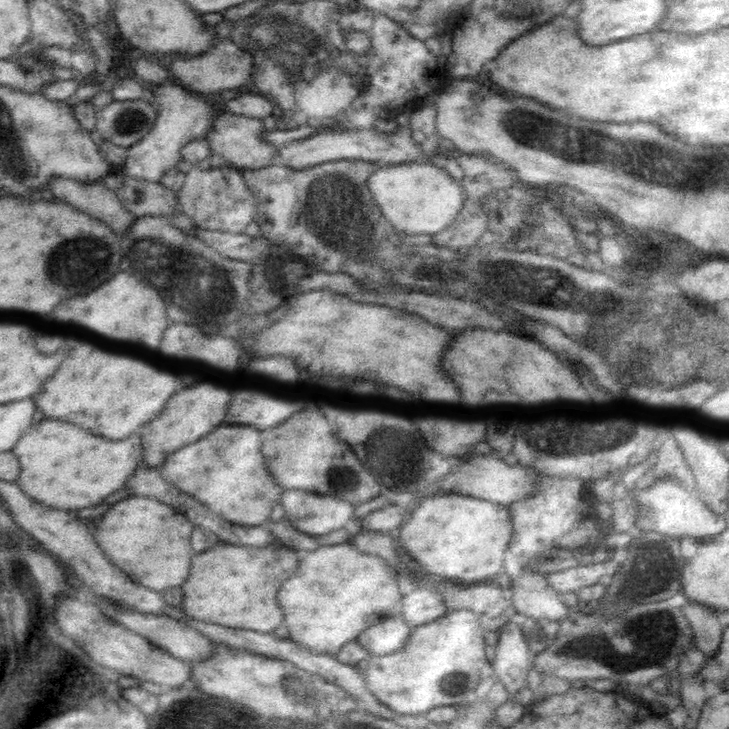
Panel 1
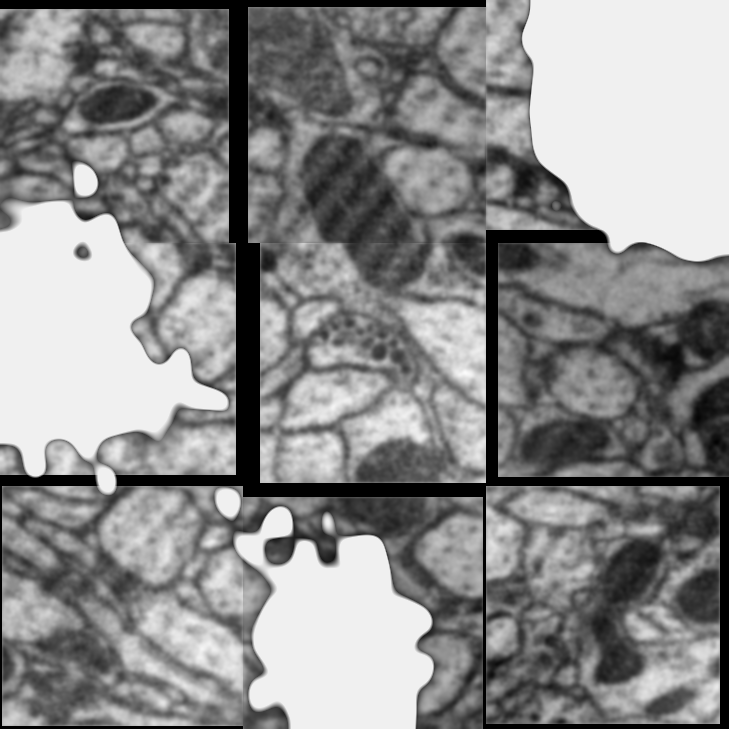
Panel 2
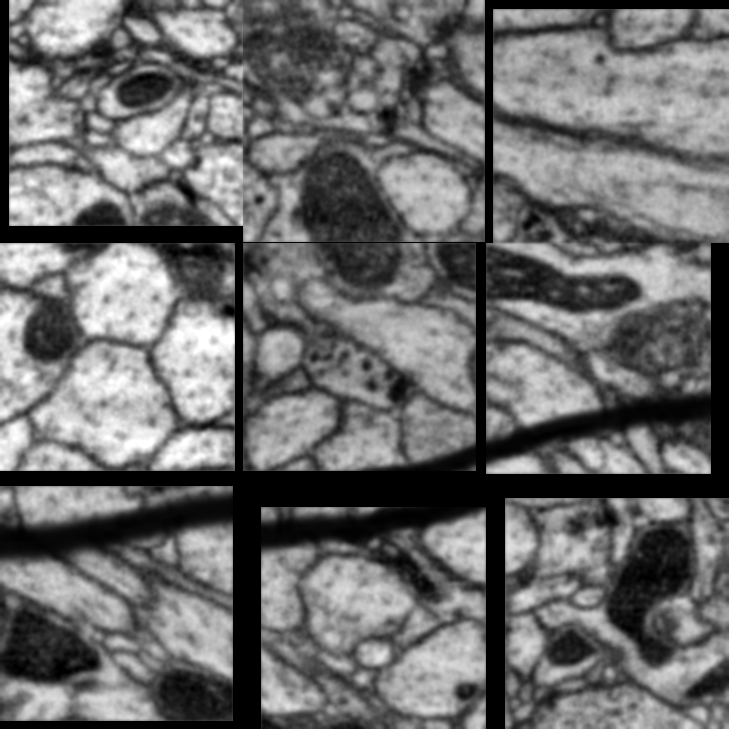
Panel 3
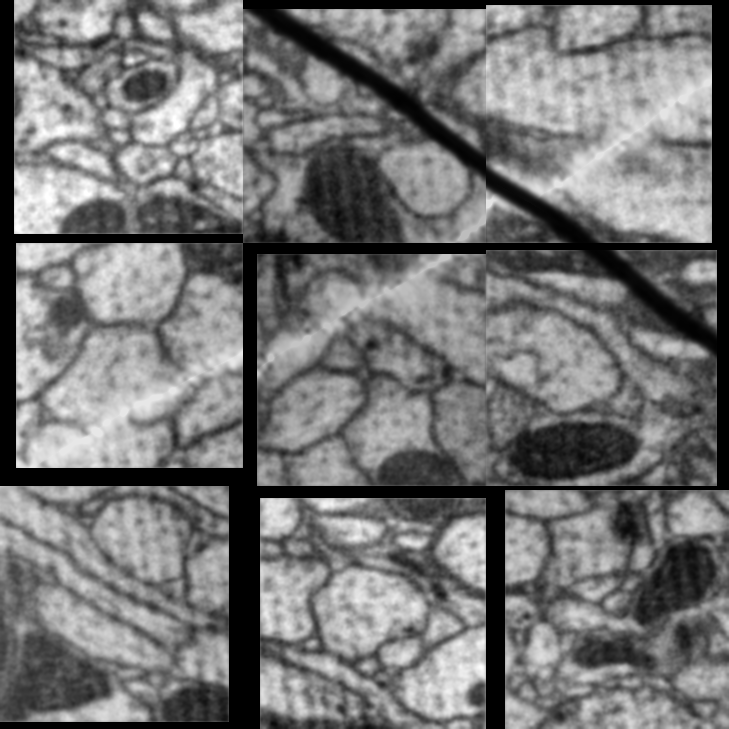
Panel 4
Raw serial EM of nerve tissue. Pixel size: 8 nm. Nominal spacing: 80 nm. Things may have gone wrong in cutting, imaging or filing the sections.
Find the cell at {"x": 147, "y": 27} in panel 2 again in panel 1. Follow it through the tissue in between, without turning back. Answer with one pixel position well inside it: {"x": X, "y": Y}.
{"x": 223, "y": 66}

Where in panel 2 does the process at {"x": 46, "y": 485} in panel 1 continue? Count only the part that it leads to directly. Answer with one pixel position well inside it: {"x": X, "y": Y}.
{"x": 59, "y": 449}

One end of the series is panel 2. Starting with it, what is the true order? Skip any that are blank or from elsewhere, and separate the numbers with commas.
2, 3, 4, 1

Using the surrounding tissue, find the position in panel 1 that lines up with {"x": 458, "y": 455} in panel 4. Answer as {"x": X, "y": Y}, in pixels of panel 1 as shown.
{"x": 434, "y": 427}

